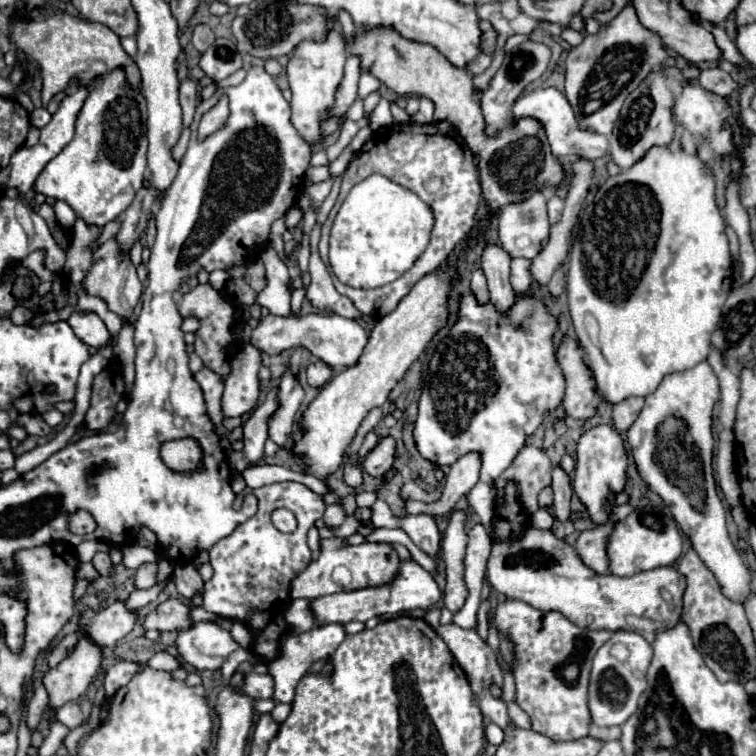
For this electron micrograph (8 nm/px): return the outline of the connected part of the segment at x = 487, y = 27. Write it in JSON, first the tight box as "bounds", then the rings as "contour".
{"bounds":[478,20,498,54],"contour":[[[480,20],[478,22],[482,28],[482,52],[484,54],[494,54],[496,48],[496,40],[498,40],[498,32],[492,28],[492,24],[488,20]]]}

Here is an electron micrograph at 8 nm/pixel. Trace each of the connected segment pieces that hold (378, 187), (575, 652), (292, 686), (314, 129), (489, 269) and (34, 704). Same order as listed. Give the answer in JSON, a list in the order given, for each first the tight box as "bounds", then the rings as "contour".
[{"bounds":[330,174,434,288],"contour":[[[372,174],[356,184],[340,206],[330,232],[330,266],[342,284],[352,288],[378,288],[390,284],[426,250],[434,214],[414,192]]]},{"bounds":[490,600,610,740],"contour":[[[504,600],[490,622],[514,644],[516,704],[530,716],[532,728],[552,740],[578,740],[588,734],[588,680],[592,658],[610,632],[586,630],[558,612],[540,612],[520,600]]]},{"bounds":[270,624,346,702],"contour":[[[328,624],[328,626],[322,626],[322,628],[312,628],[304,634],[294,634],[294,636],[288,636],[284,646],[282,646],[282,652],[280,656],[270,664],[270,674],[274,676],[274,682],[276,682],[276,690],[274,690],[274,702],[292,702],[294,700],[294,690],[296,690],[296,684],[300,682],[300,678],[308,672],[308,668],[316,662],[316,660],[322,660],[322,658],[328,658],[336,652],[336,648],[342,644],[346,632],[342,628],[342,624]]]},{"bounds":[286,30,346,144],"contour":[[[330,30],[326,34],[326,40],[314,42],[304,40],[294,48],[290,54],[290,60],[286,64],[286,76],[292,90],[292,124],[300,132],[300,136],[312,144],[320,138],[320,120],[324,118],[326,110],[334,104],[334,92],[336,86],[342,80],[344,62],[346,62],[346,42],[338,30]]]},{"bounds":[482,246,518,312],"contour":[[[488,246],[482,254],[482,270],[488,278],[488,290],[490,290],[490,302],[498,312],[506,312],[514,306],[518,300],[508,276],[510,276],[510,256],[504,248],[498,246]]]},{"bounds":[26,686,48,730],"contour":[[[38,686],[34,690],[34,696],[28,702],[28,710],[26,710],[26,720],[28,720],[30,730],[36,728],[36,724],[40,722],[40,716],[44,714],[46,708],[48,708],[48,692],[46,692],[44,686]]]}]

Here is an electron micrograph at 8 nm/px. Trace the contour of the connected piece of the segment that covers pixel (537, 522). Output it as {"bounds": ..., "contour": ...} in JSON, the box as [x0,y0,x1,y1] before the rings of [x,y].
{"bounds":[530,508,554,528],"contour":[[[540,508],[538,512],[534,512],[532,516],[530,516],[530,520],[532,520],[532,526],[534,528],[550,528],[552,526],[552,522],[554,522],[554,516],[548,512],[548,510],[544,510],[544,508]]]}

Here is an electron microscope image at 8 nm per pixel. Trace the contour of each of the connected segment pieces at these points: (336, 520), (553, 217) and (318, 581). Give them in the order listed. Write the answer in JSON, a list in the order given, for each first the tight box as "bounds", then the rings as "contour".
[{"bounds":[324,504,346,528],"contour":[[[330,504],[330,506],[326,508],[326,512],[324,512],[324,522],[326,522],[328,526],[336,526],[336,528],[338,528],[338,526],[342,526],[344,518],[346,518],[344,508],[338,506],[338,504]]]},{"bounds":[548,196,564,224],"contour":[[[552,196],[550,202],[548,202],[548,218],[550,218],[550,224],[556,224],[560,220],[562,208],[564,208],[564,200],[560,200],[558,196]]]},{"bounds":[292,538,400,598],"contour":[[[320,538],[320,556],[292,582],[292,598],[318,598],[332,592],[358,590],[366,586],[388,584],[398,572],[400,558],[390,544],[364,542],[358,546],[346,546],[344,538]]]}]

